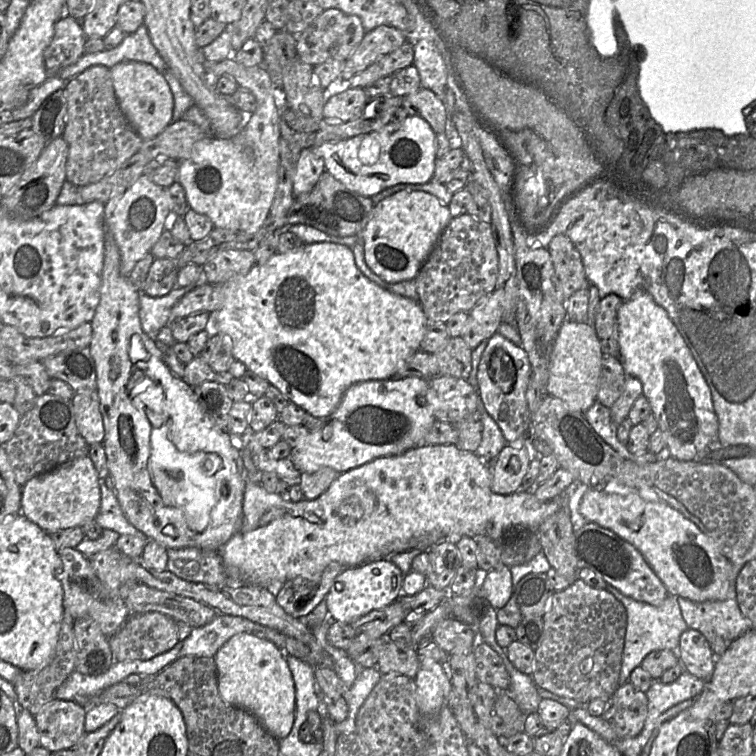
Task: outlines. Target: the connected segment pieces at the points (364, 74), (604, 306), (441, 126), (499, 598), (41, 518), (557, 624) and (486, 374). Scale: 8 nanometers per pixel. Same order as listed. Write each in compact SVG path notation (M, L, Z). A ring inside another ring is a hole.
M406 41L399 48L380 57L365 70L348 80L350 88L365 88L375 81L413 64L413 44Z
M616 294L601 298L595 317L594 329L600 341L603 354L619 359L617 311L624 301Z
M420 87L415 93L403 97L402 106L408 115L423 118L435 134L445 131L446 110L442 100L432 91Z
M502 565L479 579L479 584L494 609L504 607L513 595L511 567Z
M89 456L80 457L35 476L23 487L21 514L46 533L94 521L101 501L100 479Z
M577 578L566 589L555 592L548 602L543 618L543 635L535 649L535 669L531 674L537 687L581 704L601 698L606 701L619 687L620 672L627 628L627 613L623 604L611 593L587 585Z
M494 333L482 353L477 370L477 392L484 408L499 426L507 443L525 438L530 433L530 412L526 391L531 378L531 365L522 346L516 346L500 333Z

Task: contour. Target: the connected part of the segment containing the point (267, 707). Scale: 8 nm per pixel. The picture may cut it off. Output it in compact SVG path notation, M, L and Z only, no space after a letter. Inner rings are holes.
M239 633L213 657L222 700L250 712L278 740L289 735L295 719L295 686L286 656L282 649L268 640Z

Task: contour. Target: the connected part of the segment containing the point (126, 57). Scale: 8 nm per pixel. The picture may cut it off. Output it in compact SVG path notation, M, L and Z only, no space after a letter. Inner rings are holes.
M145 24L134 33L127 34L120 45L114 49L93 54L84 53L77 62L60 70L57 76L69 81L91 66L103 65L111 69L118 63L127 61L147 63L160 72L167 69L165 61L151 42Z

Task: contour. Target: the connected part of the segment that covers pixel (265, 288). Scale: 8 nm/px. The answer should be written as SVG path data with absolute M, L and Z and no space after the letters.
M318 242L318 243L312 243L312 244L305 244L296 249L295 251L291 251L288 253L277 253L274 256L272 256L265 264L263 265L257 265L255 264L251 270L243 277L228 281L224 284L211 284L211 285L222 285L224 289L224 303L222 307L216 311L215 313L212 313L211 317L211 325L210 328L215 331L216 333L228 336L231 344L232 344L232 354L235 358L235 360L239 360L242 363L245 364L247 369L261 378L267 380L270 385L275 386L289 401L295 403L299 407L301 407L303 410L305 410L307 413L311 414L314 417L317 418L326 418L337 408L338 404L340 403L340 400L346 391L347 388L349 388L351 385L358 383L360 381L370 380L370 379L386 379L395 376L395 373L397 370L403 366L403 364L410 358L410 356L415 353L416 351L419 351L419 345L424 337L426 326L428 319L419 304L418 301L412 300L407 297L403 297L397 294L394 294L380 286L378 286L376 283L372 282L370 279L368 279L366 276L362 274L362 272L358 269L358 267L355 264L354 256L352 252L352 248L347 247L345 245L341 245L338 243L329 243L329 242Z

